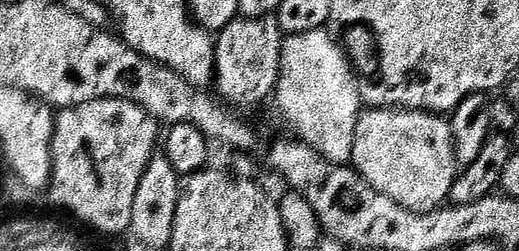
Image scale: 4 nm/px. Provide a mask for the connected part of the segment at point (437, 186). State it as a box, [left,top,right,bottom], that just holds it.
[352,108,458,214]

